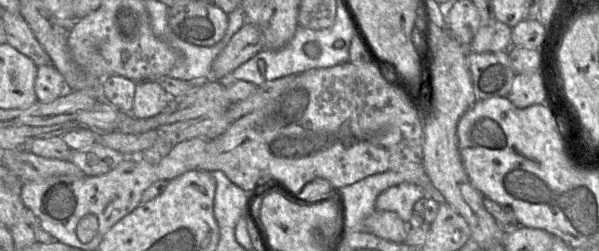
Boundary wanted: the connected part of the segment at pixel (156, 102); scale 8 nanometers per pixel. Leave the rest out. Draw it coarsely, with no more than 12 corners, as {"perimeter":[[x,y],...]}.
{"perimeter":[[157,81],[136,85],[132,116],[154,117],[169,104]]}

